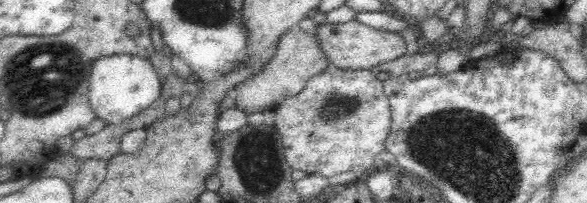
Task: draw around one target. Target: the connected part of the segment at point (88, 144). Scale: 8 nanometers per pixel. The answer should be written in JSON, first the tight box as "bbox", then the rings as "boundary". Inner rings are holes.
{"bbox":[69,121,133,163],"boundary":[[[123,121],[120,125],[107,125],[93,135],[75,140],[69,154],[81,163],[91,158],[111,160],[120,153],[122,136],[133,130],[133,122]]]}

